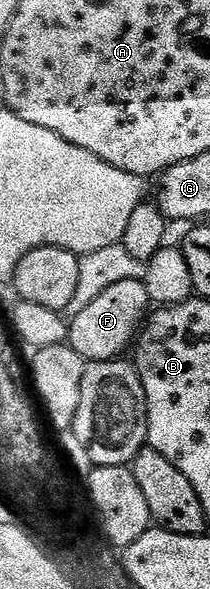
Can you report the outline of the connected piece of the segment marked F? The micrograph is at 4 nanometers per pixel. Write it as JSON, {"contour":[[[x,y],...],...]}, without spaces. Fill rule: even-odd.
{"contour":[[[130,279],[109,286],[105,293],[89,306],[78,309],[68,325],[68,343],[81,354],[84,361],[113,360],[130,347],[143,326],[151,308],[148,298],[148,288],[144,281]]]}

